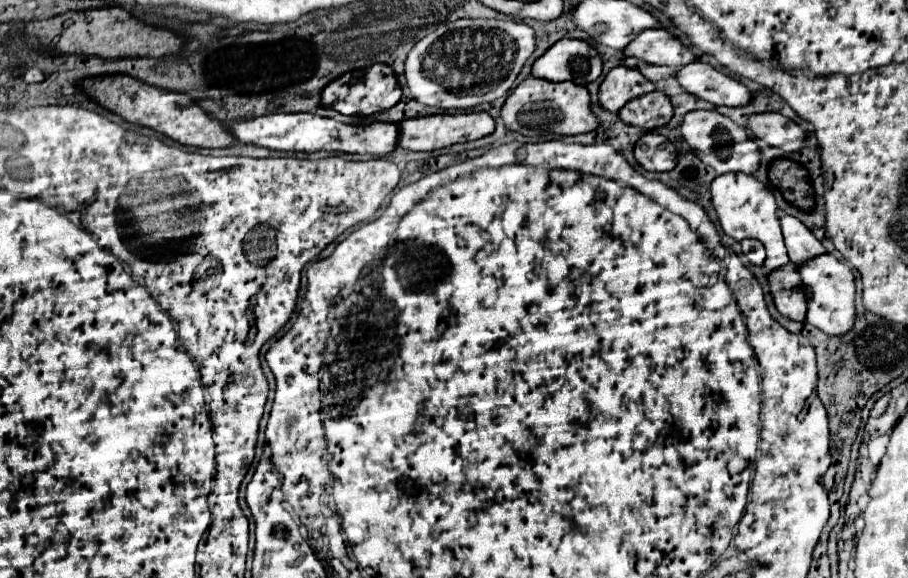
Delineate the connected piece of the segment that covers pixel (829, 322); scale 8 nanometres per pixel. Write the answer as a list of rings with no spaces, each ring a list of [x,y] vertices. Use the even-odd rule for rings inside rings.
[[[833,255],[815,257],[815,261],[807,261],[807,265],[799,267],[803,277],[803,285],[809,297],[809,313],[807,323],[821,329],[827,335],[845,335],[853,329],[855,323],[855,277],[853,271]]]

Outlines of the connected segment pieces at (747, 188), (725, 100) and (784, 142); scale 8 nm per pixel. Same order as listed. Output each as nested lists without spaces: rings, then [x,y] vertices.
[[[725,173],[713,179],[711,197],[719,215],[719,223],[729,237],[733,237],[735,241],[743,241],[743,239],[761,241],[767,249],[767,263],[771,263],[771,271],[789,263],[779,217],[777,217],[775,197],[761,181],[745,173]]]
[[[689,63],[677,73],[679,83],[699,99],[705,99],[713,105],[727,107],[743,107],[751,103],[753,91],[749,91],[743,83],[731,79],[729,75],[717,71],[709,63]]]
[[[761,113],[749,117],[749,129],[757,139],[783,151],[797,151],[803,147],[809,131],[801,129],[793,119],[781,113]]]

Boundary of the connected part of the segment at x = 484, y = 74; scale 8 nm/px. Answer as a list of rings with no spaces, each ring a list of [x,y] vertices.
[[[459,19],[439,25],[411,49],[405,79],[419,103],[441,109],[471,109],[503,97],[535,51],[535,31],[509,19]]]

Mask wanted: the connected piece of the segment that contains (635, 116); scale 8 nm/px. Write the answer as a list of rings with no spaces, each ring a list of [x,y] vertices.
[[[653,91],[649,95],[637,97],[635,101],[629,101],[619,111],[619,115],[627,125],[635,125],[643,129],[663,127],[673,117],[673,105],[665,93]]]

